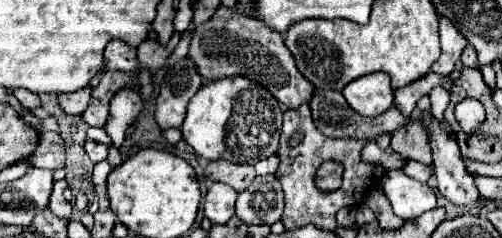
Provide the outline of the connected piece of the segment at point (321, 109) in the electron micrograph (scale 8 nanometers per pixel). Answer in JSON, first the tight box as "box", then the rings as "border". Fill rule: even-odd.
{"box":[309,90,409,142],"border":[[[317,90],[315,92],[315,98],[309,102],[311,106],[311,112],[313,112],[313,122],[315,126],[329,138],[353,138],[353,140],[365,140],[365,142],[371,142],[371,140],[377,140],[379,136],[383,134],[393,134],[397,128],[403,128],[407,126],[409,118],[401,114],[401,110],[397,110],[395,106],[389,108],[387,112],[375,116],[375,118],[367,118],[367,116],[361,116],[357,114],[349,104],[347,100],[343,98],[341,92],[337,90]]]}

